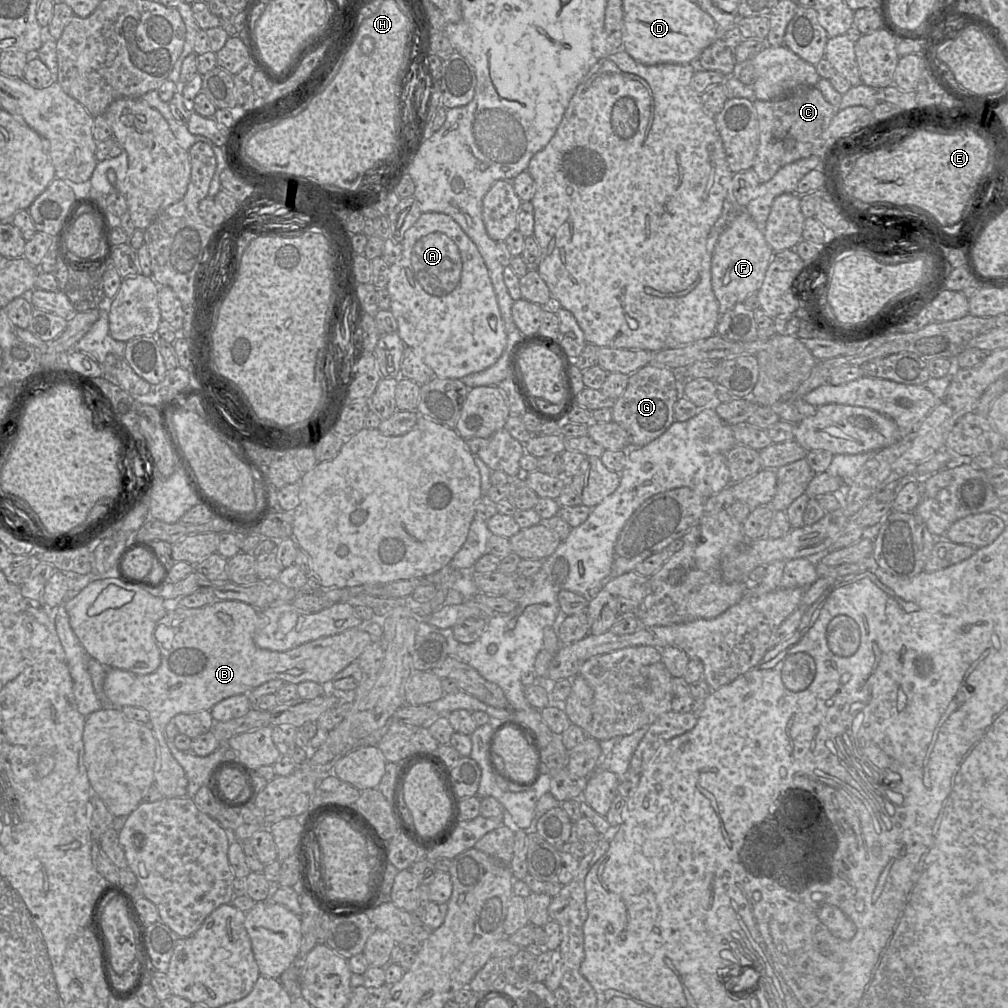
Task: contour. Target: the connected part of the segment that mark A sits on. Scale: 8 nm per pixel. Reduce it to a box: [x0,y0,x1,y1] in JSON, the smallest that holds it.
[386,213,507,379]

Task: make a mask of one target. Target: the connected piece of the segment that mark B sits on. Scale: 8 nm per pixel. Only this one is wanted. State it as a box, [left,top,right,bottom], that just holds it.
[103,600,372,798]

